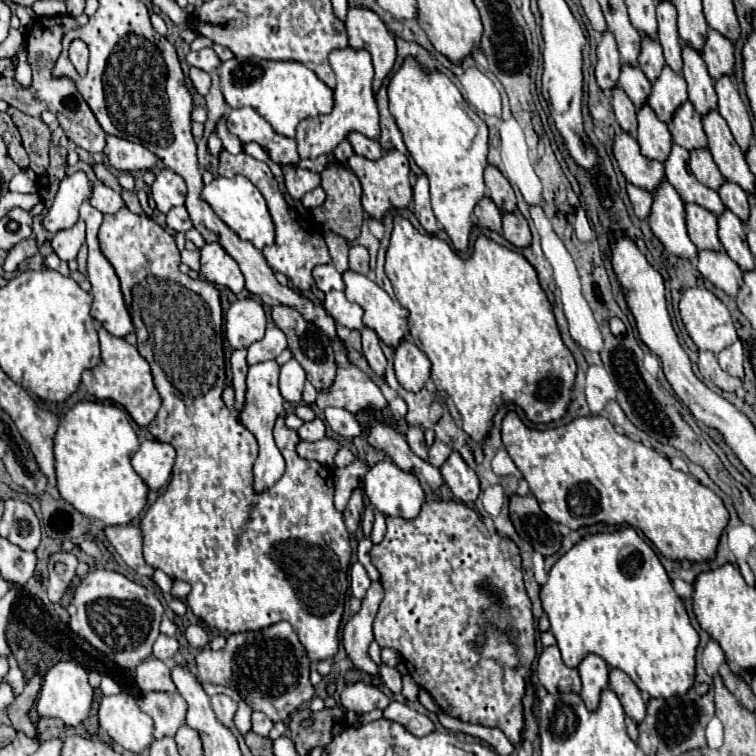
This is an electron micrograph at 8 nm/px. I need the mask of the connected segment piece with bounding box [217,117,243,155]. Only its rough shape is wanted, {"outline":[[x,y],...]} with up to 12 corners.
{"outline":[[225,117],[219,121],[217,135],[223,149],[229,153],[241,153],[243,143],[231,135],[225,127]]}

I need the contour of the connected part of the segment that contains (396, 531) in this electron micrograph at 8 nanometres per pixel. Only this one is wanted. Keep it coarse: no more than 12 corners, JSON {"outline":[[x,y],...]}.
{"outline":[[459,501],[387,517],[373,633],[517,745],[519,547]]}

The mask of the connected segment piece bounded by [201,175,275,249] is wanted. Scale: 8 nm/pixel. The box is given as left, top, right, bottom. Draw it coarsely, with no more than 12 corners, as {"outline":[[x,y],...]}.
{"outline":[[217,177],[201,197],[257,249],[275,243],[261,191],[247,177]]}

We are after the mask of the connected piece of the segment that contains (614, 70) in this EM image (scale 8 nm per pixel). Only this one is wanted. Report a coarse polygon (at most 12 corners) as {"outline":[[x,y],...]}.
{"outline":[[611,31],[597,41],[595,77],[603,91],[617,87],[621,57]]}

